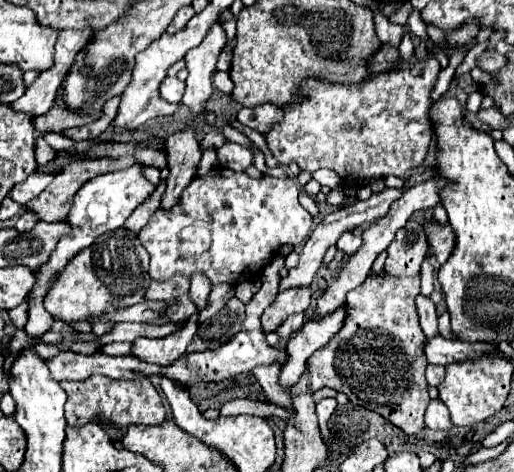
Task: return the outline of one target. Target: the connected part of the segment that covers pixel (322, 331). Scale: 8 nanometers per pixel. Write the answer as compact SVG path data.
M341 305L337 311L323 315L321 319L309 319L301 331L289 341L289 363L281 367L281 385L289 389L299 377L305 367L305 359L331 341L331 337L343 327L347 317L347 305Z

